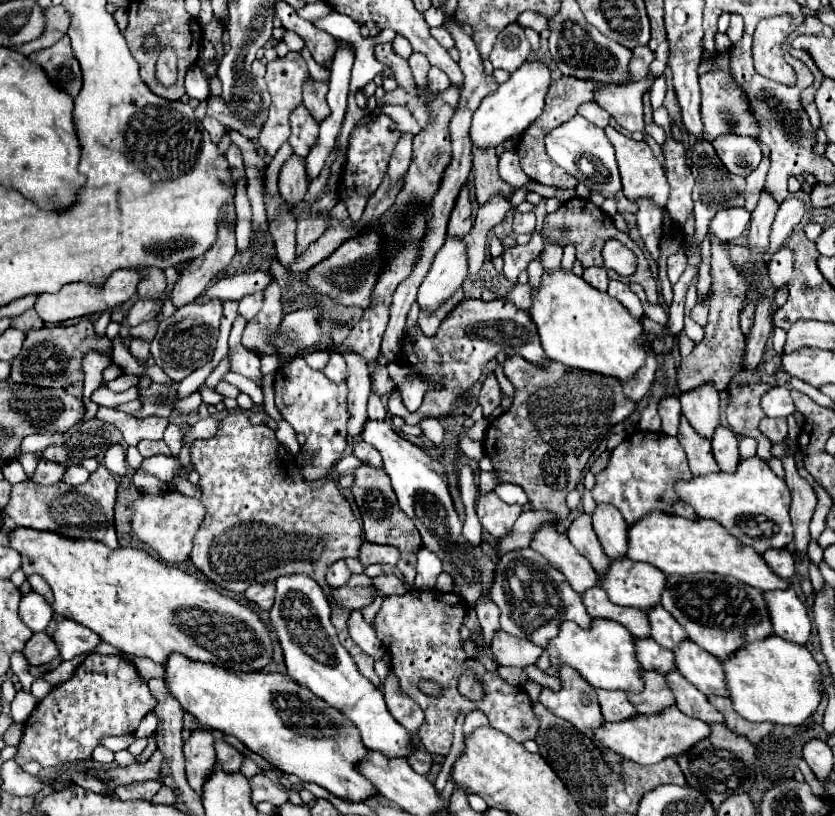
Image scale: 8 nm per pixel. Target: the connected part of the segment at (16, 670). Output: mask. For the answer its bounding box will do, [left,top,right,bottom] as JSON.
[12,653,32,691]

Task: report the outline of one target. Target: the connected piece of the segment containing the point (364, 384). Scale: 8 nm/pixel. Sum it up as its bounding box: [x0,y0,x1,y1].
[344,353,370,439]

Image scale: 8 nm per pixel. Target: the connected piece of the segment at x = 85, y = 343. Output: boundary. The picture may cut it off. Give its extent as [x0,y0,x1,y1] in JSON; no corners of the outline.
[12,321,110,387]

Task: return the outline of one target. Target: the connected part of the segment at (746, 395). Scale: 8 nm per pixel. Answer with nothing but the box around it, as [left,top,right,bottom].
[726,383,772,461]

